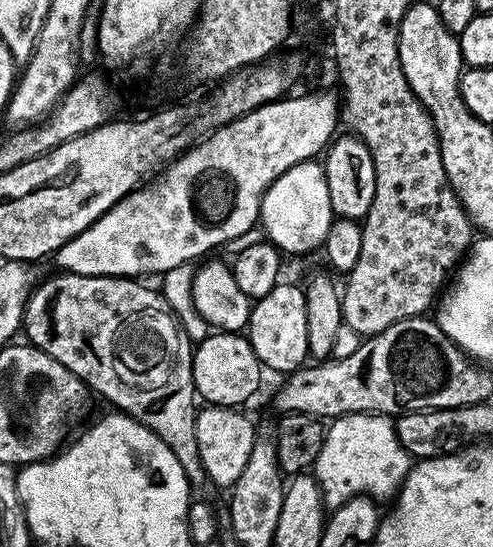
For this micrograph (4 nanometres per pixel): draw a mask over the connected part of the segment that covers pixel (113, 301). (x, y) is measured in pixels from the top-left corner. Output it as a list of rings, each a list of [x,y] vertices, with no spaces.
[[[55,272],[55,277],[39,280],[22,316],[25,340],[40,351],[52,355],[56,363],[64,363],[72,375],[79,377],[91,394],[99,393],[111,401],[115,410],[129,415],[148,427],[176,455],[191,486],[207,484],[204,463],[200,463],[200,447],[196,447],[196,390],[194,362],[188,338],[172,307],[157,288],[149,289],[133,277],[89,277],[75,273]]]

